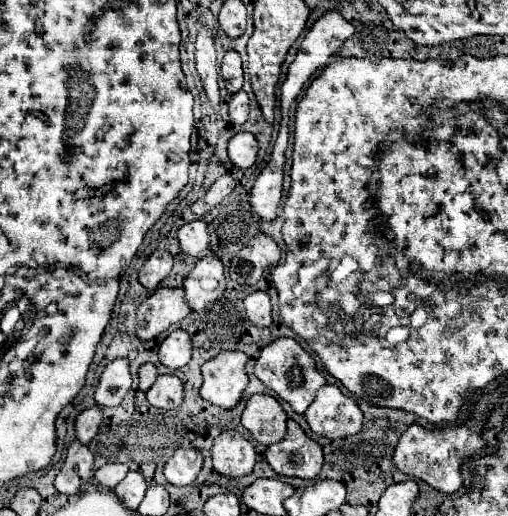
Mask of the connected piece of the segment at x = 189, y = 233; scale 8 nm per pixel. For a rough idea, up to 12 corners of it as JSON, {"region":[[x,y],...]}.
{"region":[[207,223],[183,225],[179,237],[183,253],[201,255],[209,249]]}

